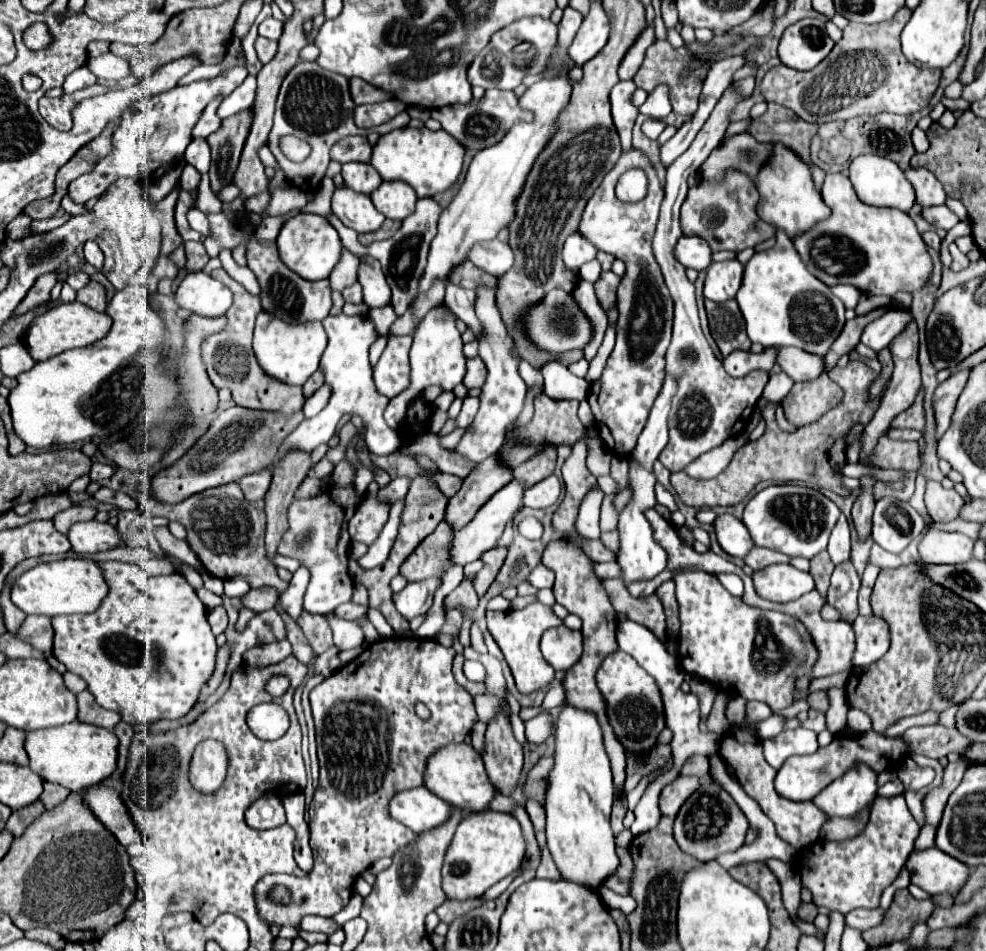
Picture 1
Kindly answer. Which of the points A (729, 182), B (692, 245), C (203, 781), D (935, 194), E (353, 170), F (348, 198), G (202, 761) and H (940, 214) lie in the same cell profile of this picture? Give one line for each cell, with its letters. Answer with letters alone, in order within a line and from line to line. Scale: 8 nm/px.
A
B
C G
D
E
F
H

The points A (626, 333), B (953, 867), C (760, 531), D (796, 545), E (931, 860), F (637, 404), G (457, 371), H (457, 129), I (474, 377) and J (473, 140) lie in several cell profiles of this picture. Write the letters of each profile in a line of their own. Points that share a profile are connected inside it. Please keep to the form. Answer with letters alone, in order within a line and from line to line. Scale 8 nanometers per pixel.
A F
B E
C D
G
H J
I

